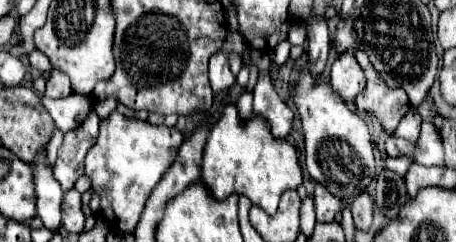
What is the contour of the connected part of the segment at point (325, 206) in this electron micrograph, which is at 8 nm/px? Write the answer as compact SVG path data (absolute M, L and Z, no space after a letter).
M319 184L315 186L313 202L315 202L317 222L331 222L333 216L341 210L341 200L337 200L337 196L329 194L329 190L327 188L321 188Z

